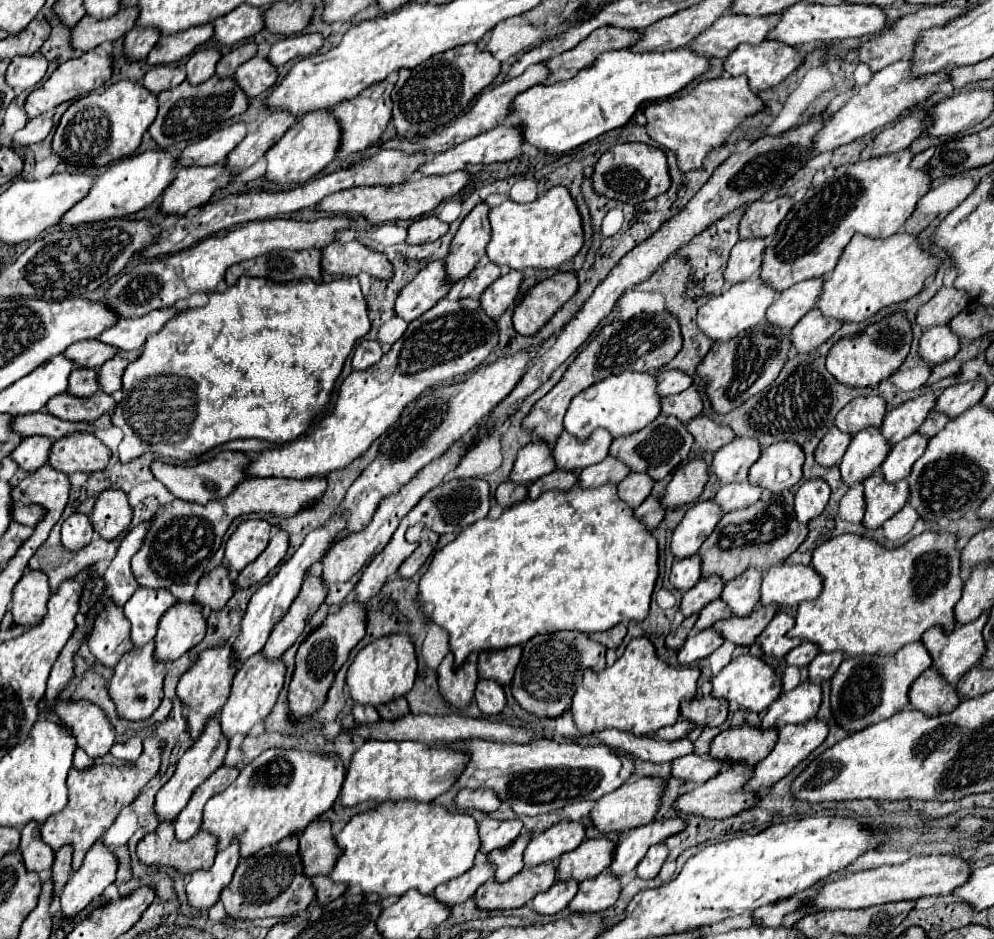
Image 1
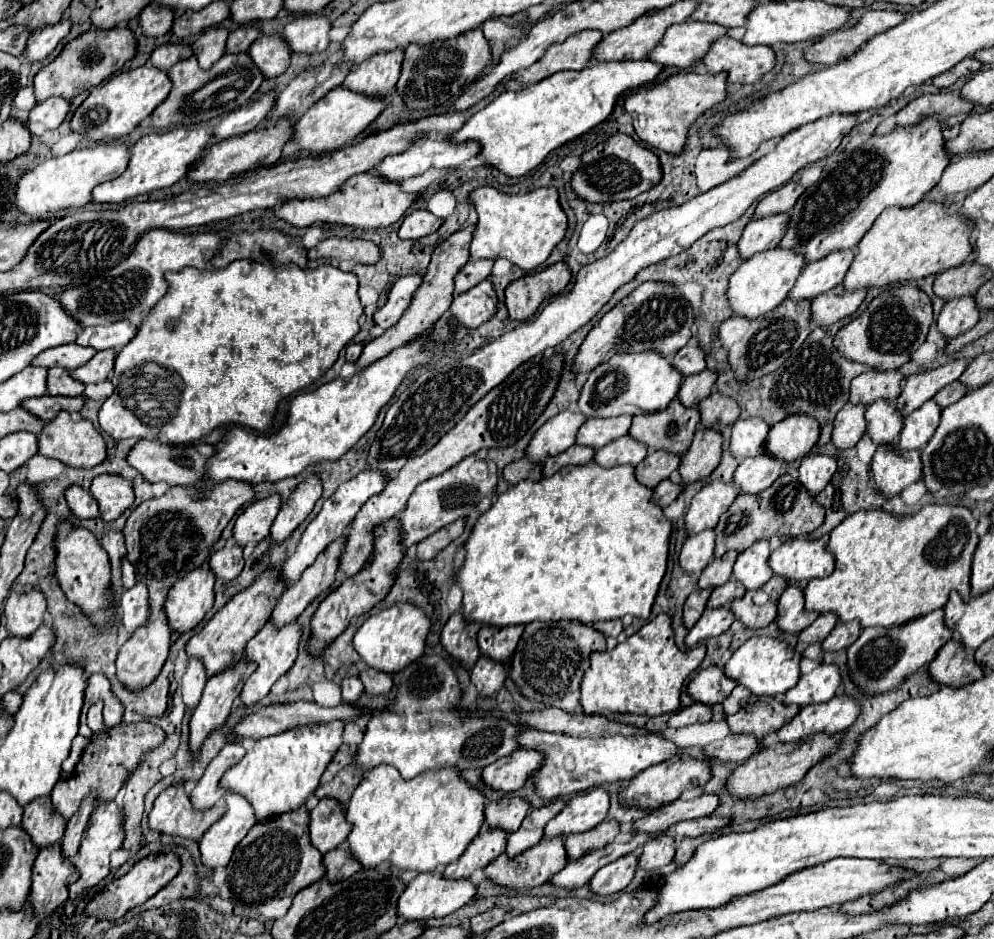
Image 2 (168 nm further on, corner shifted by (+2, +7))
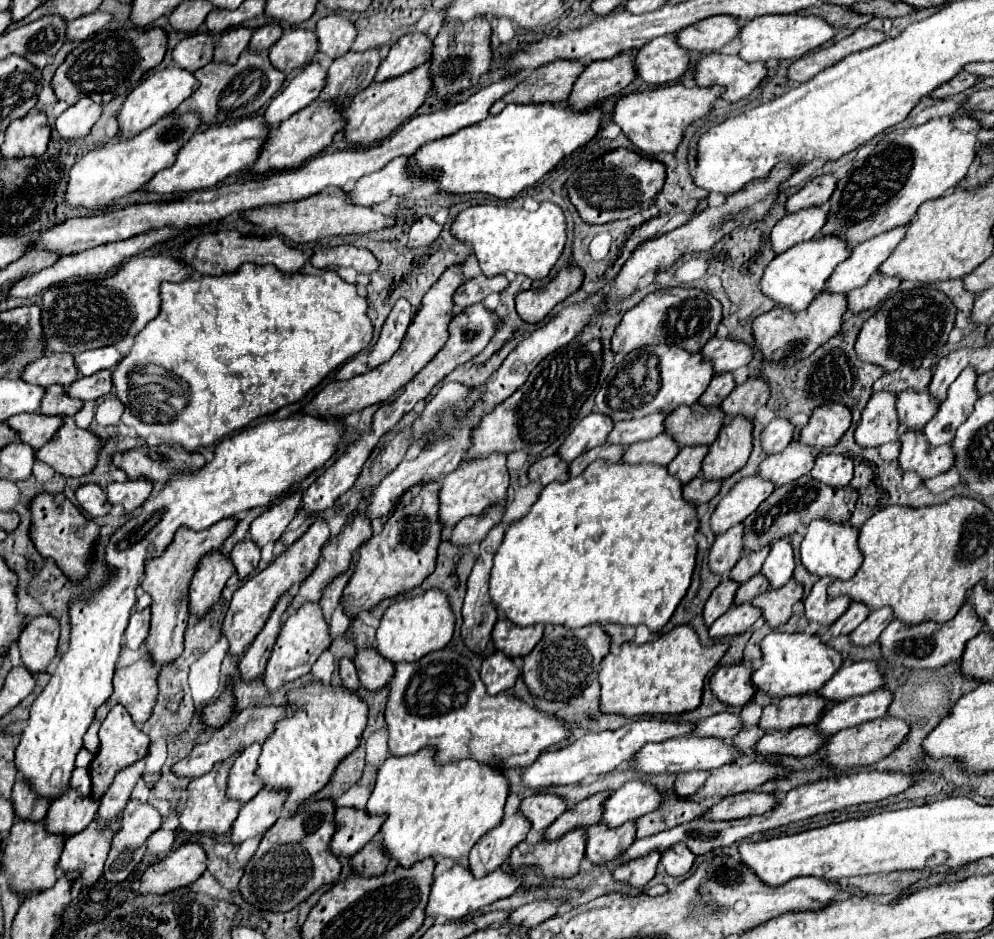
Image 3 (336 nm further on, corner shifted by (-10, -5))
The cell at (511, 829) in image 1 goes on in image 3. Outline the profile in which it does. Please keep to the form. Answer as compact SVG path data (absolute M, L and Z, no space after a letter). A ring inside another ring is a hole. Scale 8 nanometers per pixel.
M538 792L534 796L524 798L520 810L532 822L534 832L544 832L564 810L568 810L568 804L562 796L550 792Z

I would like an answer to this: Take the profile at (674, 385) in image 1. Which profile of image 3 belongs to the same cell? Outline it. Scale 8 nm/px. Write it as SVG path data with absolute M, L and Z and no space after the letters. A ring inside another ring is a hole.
M712 336L712 340L708 340L708 344L702 348L702 354L712 360L716 374L732 372L740 366L746 366L754 358L752 348L748 344L732 340L730 336L726 338Z

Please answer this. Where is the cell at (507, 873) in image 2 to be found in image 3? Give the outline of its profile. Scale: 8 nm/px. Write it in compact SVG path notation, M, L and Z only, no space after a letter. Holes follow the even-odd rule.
M574 828L560 838L548 840L542 834L538 838L520 842L510 856L514 870L522 866L538 866L544 876L574 876L580 870L580 862L586 850L584 828Z

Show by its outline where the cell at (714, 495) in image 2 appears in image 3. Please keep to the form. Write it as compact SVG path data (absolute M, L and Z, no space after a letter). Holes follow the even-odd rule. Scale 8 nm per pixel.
M746 476L742 478L718 504L712 514L712 530L714 534L722 534L728 528L740 524L746 516L750 516L770 494L774 492L774 484L764 480L762 476Z

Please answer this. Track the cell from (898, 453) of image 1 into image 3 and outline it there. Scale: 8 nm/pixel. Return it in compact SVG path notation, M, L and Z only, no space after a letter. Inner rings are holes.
M968 366L948 388L946 400L940 404L934 418L924 426L924 434L932 446L942 446L954 440L958 426L970 416L976 400L976 368Z

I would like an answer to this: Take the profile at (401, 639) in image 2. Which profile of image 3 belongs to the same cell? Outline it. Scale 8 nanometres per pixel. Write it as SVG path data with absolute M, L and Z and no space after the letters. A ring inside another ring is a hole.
M432 588L422 596L396 600L386 608L384 616L380 618L380 626L376 630L376 650L394 664L402 660L414 662L428 652L444 648L454 634L454 626L456 616L450 608L448 596L442 590Z

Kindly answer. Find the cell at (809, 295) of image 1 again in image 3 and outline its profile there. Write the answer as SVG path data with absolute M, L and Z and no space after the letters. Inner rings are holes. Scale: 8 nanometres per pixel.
M908 224L882 232L862 244L858 244L848 260L836 268L832 280L828 280L828 292L850 292L868 282L878 266L894 252L908 230Z

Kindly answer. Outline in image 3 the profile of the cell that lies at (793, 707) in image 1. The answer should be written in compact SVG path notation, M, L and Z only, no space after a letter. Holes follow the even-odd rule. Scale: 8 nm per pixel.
M860 660L860 662L844 664L840 668L840 672L836 672L836 676L832 680L828 680L828 684L824 684L820 694L828 700L844 702L852 696L868 694L868 692L880 690L884 686L886 686L886 678L878 666L878 662Z

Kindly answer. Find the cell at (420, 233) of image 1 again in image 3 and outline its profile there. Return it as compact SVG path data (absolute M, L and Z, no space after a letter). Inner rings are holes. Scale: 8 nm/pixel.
M422 216L420 220L416 220L410 228L408 234L408 246L410 248L422 248L432 244L432 240L436 240L436 236L442 232L442 226L436 224L432 218Z

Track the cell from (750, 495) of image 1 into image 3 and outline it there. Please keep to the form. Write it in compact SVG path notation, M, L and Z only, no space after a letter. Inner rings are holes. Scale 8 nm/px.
M794 440L778 454L770 454L760 464L758 474L766 476L766 480L772 480L776 486L784 486L798 476L804 476L814 466L814 448L808 444L802 444Z

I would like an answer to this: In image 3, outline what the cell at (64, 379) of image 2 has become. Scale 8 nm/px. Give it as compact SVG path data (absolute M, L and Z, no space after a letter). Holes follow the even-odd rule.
M48 386L40 402L40 414L44 416L74 416L82 408L80 400L72 400L62 386Z

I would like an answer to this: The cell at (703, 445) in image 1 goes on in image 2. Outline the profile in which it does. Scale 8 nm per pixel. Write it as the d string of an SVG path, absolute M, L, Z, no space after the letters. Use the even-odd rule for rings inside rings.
M718 392L704 398L698 404L698 410L700 410L700 426L714 428L714 430L720 430L722 426L734 424L738 420L738 414L740 414L738 404L732 398L722 396Z

